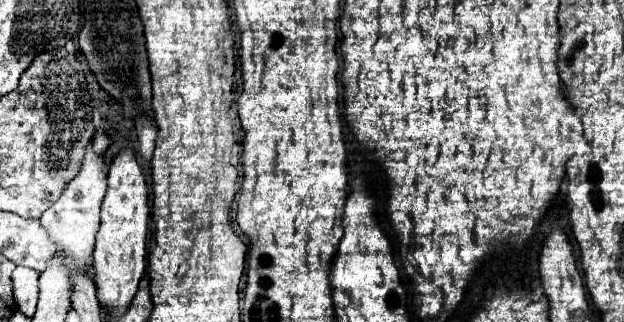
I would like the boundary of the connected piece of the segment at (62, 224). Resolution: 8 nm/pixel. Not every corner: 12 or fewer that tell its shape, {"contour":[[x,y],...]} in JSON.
{"contour":[[87,146],[79,176],[39,218],[49,236],[89,268],[105,160]]}

